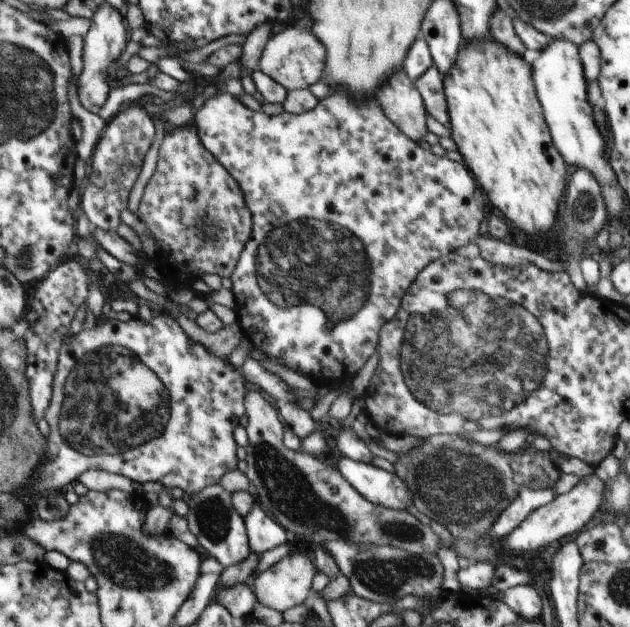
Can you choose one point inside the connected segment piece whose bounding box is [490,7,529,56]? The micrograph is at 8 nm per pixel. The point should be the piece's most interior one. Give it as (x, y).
(502, 30)

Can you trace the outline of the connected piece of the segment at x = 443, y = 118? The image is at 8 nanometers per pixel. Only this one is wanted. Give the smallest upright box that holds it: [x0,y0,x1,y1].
[414,66,450,127]

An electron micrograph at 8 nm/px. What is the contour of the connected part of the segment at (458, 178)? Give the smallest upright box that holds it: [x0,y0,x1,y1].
[192,88,490,387]

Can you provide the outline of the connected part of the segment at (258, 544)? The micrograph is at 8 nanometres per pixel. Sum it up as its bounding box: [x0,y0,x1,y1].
[243,502,288,554]

